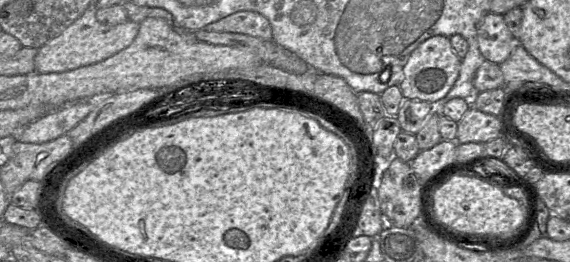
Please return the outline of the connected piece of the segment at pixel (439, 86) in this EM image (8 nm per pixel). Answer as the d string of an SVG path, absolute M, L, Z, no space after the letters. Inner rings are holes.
M436 35L428 38L413 50L403 68L404 78L399 87L404 98L426 101L435 106L440 106L441 100L448 94L459 77L461 63L462 59L451 46L450 37Z

